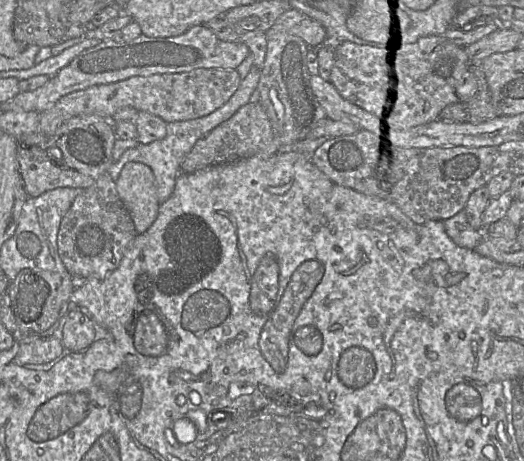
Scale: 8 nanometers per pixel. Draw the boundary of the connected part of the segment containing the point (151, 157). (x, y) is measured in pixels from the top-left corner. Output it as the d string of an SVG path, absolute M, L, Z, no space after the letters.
M253 65L247 76L242 80L238 90L222 107L203 117L168 123L167 135L165 138L148 144L139 144L134 148L127 149L119 160L113 162L107 172L110 174L111 178L116 181L126 163L141 162L147 165L154 174L157 197L159 202L162 204L172 195L176 179L180 173L183 173L181 171L181 166L196 142L221 123L230 119L240 107L253 99L253 94L258 87L260 77L261 69L256 65Z

